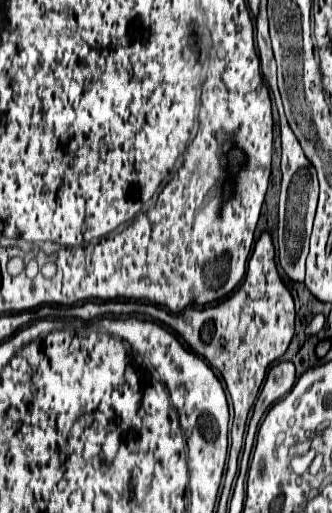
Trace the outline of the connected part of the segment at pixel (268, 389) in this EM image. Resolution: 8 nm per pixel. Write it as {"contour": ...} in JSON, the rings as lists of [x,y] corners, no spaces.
{"contour":[[[281,362],[281,364],[273,366],[269,370],[263,392],[259,394],[259,398],[253,406],[255,416],[261,416],[263,412],[267,412],[279,398],[283,398],[293,388],[293,384],[295,384],[295,366],[291,362]]]}

